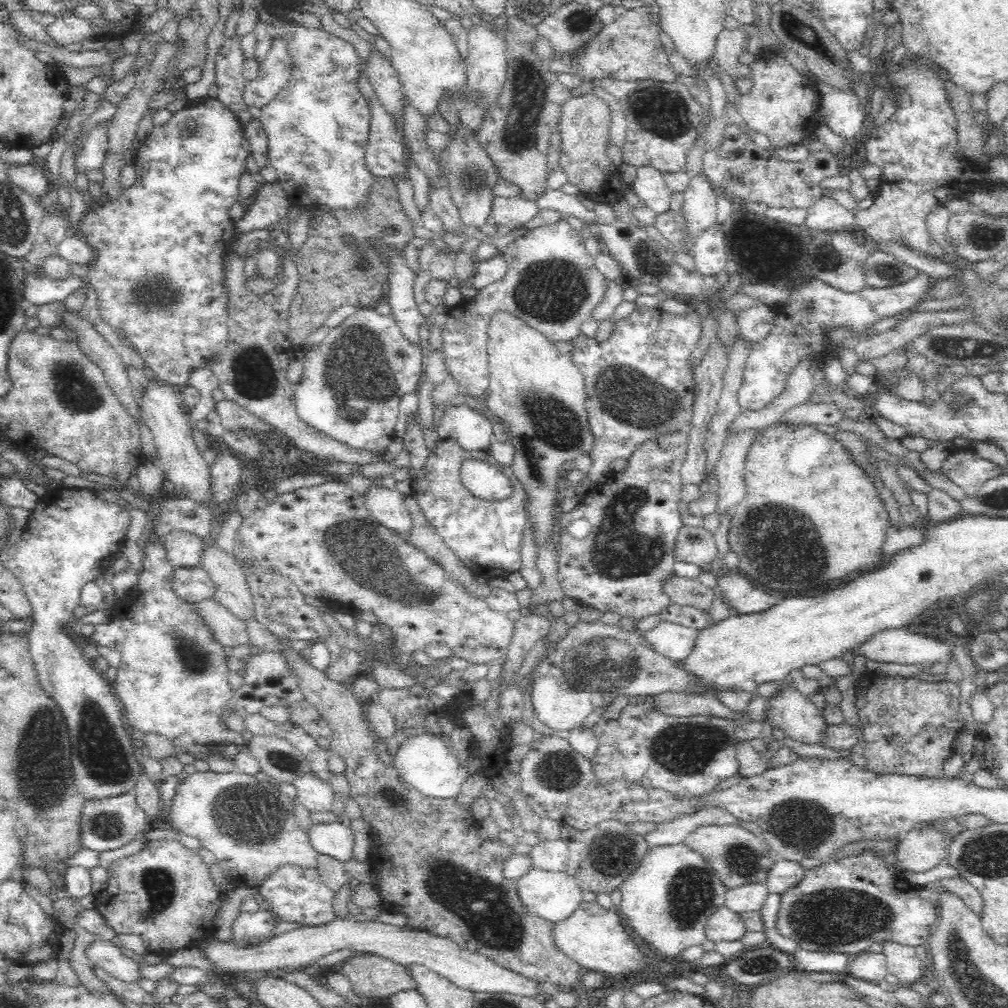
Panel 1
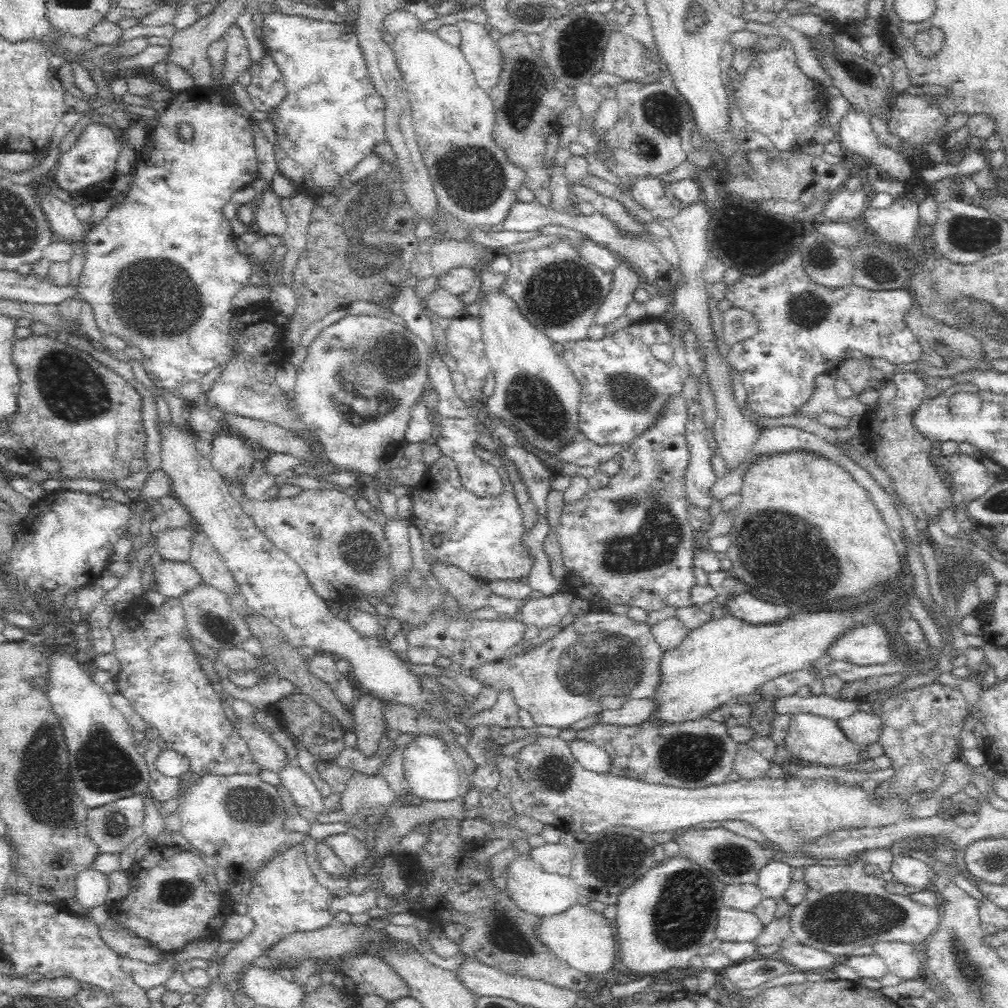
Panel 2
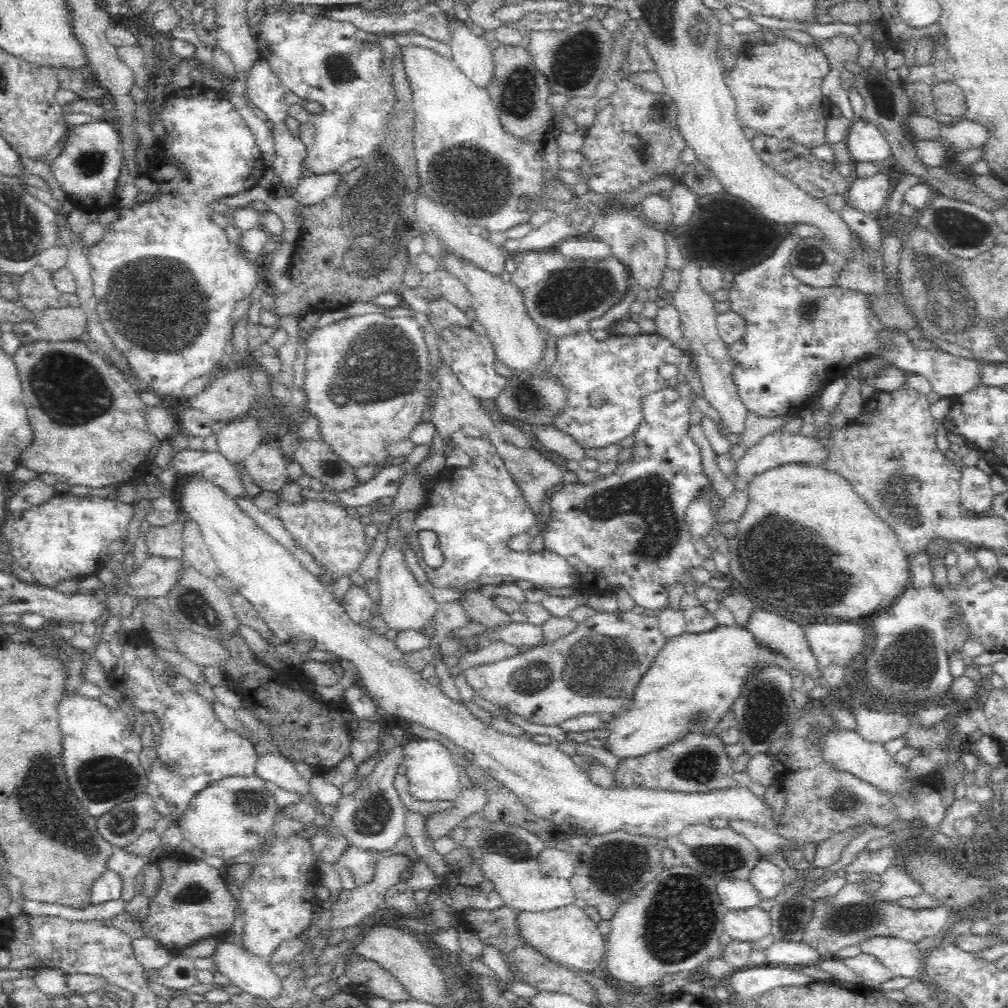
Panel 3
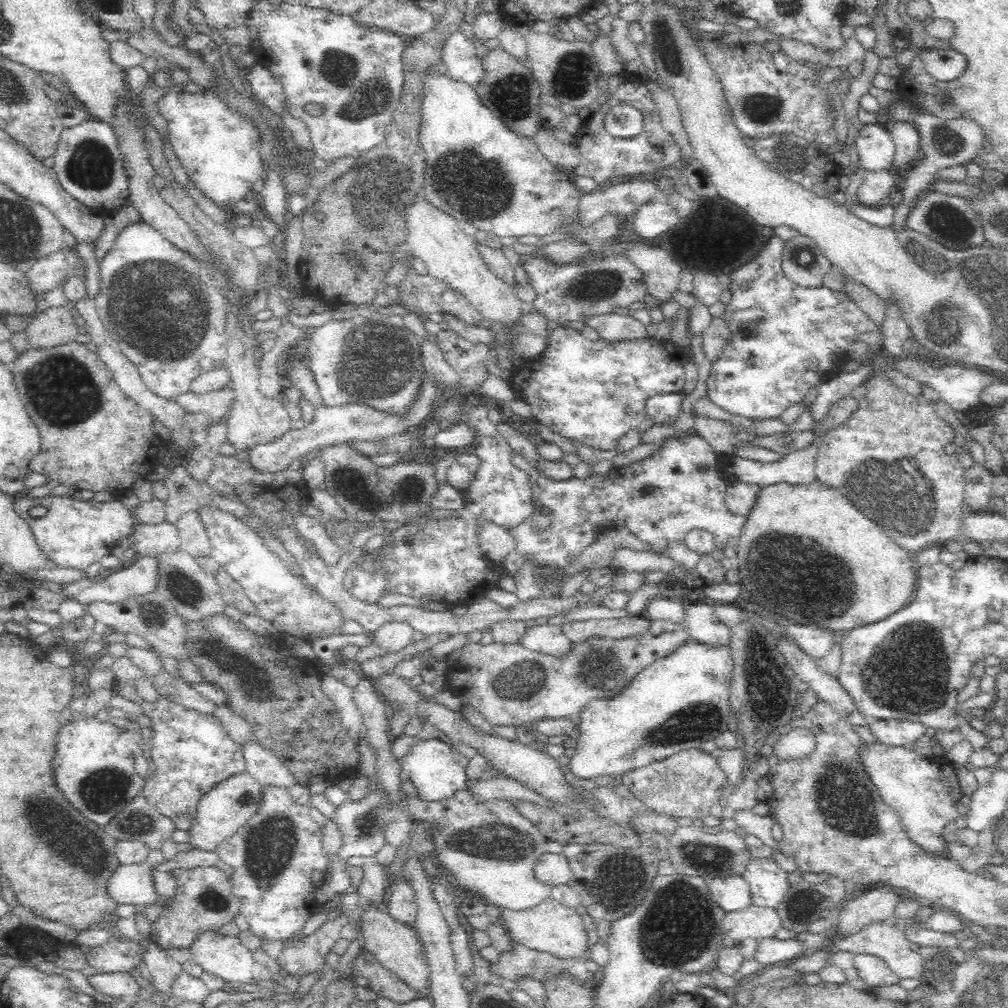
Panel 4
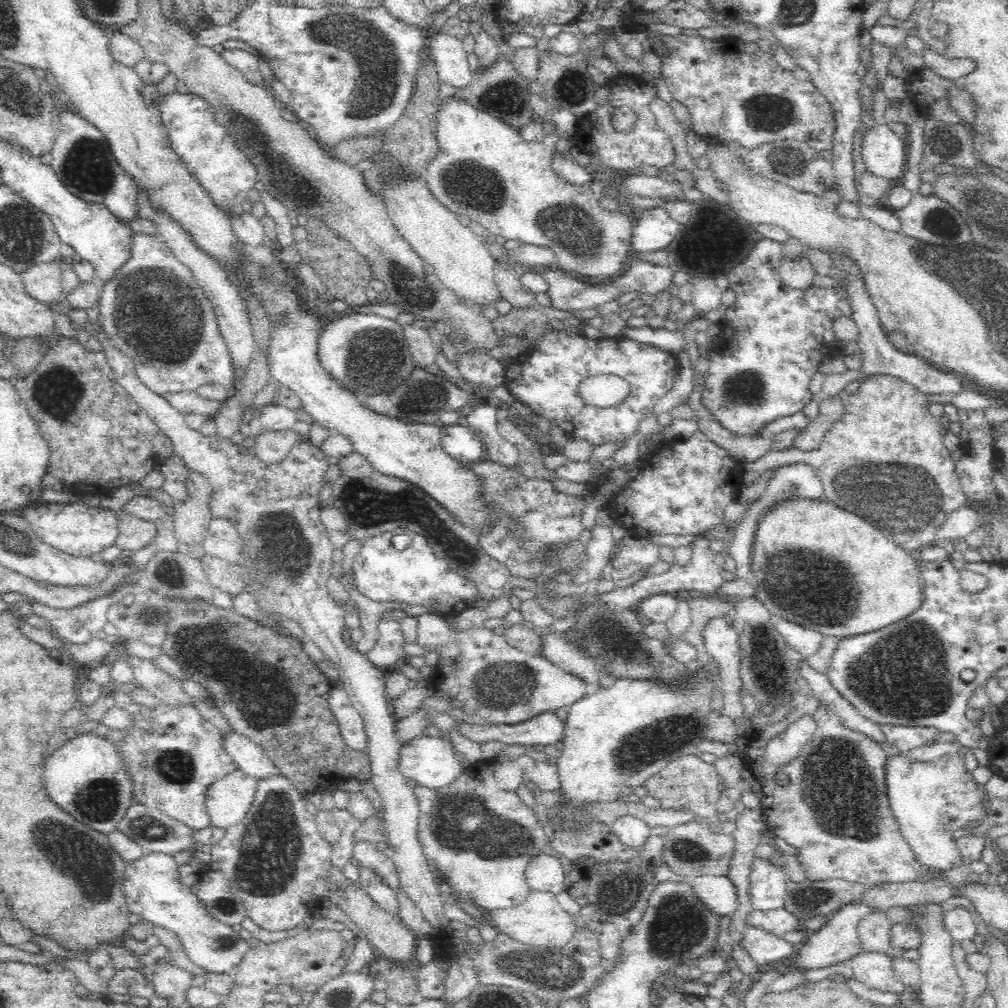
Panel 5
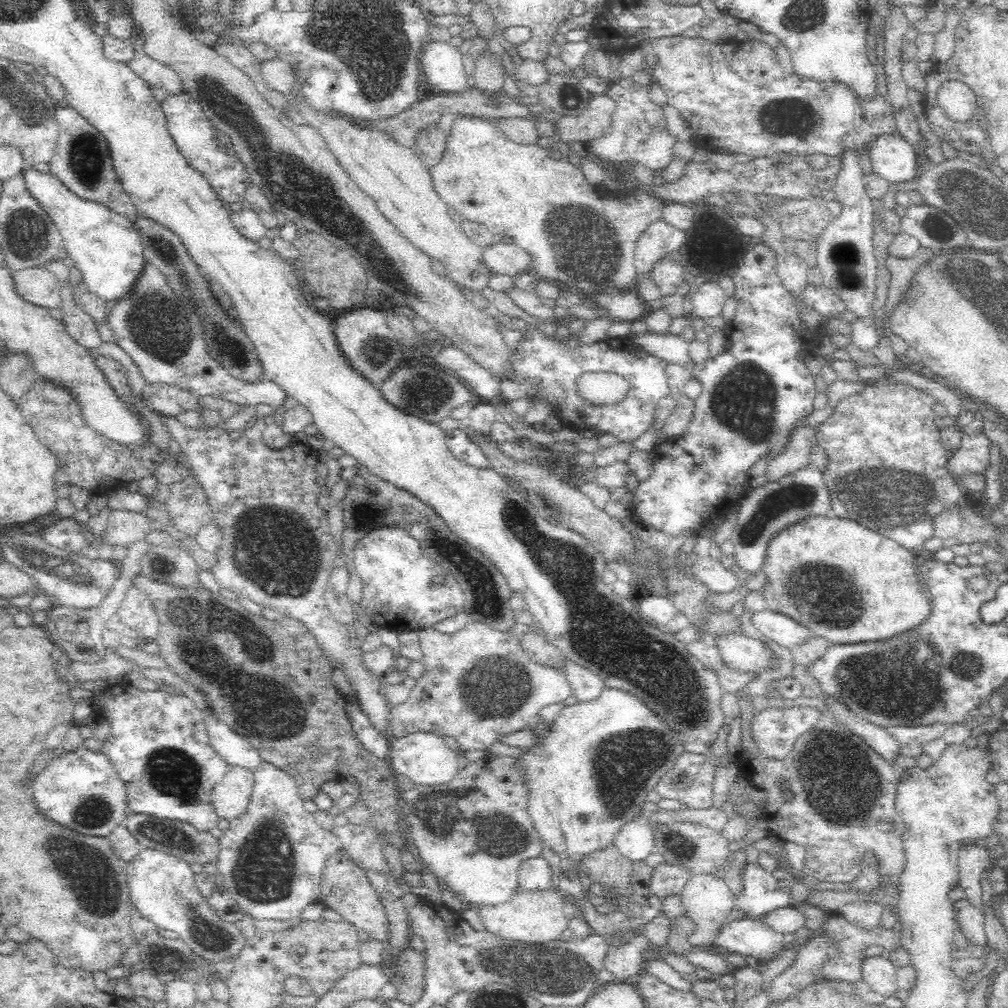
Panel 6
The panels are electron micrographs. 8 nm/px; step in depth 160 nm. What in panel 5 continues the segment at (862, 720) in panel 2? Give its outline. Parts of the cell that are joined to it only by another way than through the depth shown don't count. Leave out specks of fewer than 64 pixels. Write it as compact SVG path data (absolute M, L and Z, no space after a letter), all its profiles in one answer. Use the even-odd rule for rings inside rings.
M879 724L886 735L887 742L896 746L903 755L913 748L931 744L936 736L942 735L941 730L934 726L896 726Z

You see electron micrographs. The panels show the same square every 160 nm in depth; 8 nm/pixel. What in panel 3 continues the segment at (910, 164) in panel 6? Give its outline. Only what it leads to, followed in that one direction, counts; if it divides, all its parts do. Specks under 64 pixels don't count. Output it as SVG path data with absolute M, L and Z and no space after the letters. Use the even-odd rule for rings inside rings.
M863 118L853 121L844 142L848 144L853 162L888 164L892 161L890 143L884 139L882 132L873 122Z

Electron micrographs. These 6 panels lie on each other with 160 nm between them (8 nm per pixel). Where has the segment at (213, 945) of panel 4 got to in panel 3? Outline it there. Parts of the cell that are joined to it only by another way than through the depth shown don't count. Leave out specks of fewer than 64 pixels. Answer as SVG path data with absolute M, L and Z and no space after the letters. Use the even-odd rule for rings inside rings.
M237 940L233 943L220 942L210 958L214 962L214 972L226 976L232 985L245 993L269 1002L277 998L282 981L275 975L268 960L252 954Z

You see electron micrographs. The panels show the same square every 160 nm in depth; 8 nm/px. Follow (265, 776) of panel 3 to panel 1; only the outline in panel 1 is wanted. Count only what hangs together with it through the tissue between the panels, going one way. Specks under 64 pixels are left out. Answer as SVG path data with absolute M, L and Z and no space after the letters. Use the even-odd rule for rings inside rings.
M311 772L294 776L291 783L296 789L298 800L309 811L317 813L333 810L331 806L333 790Z

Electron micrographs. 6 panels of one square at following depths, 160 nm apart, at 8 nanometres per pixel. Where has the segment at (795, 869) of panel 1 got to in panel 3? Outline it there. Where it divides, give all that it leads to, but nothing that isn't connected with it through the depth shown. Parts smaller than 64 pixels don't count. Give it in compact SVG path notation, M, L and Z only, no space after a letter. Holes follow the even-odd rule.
M761 858L750 871L748 880L756 891L759 900L775 899L784 886L783 870L766 858Z

